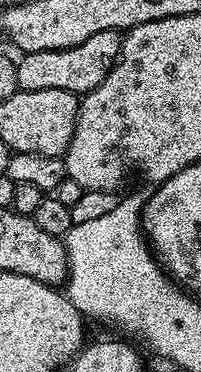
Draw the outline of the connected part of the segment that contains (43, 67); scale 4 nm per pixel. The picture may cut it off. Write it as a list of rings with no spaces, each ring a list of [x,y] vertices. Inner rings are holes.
[[[118,30],[94,32],[90,40],[82,40],[82,44],[62,48],[61,50],[43,50],[24,54],[16,62],[18,84],[21,90],[41,90],[42,88],[62,88],[77,96],[89,94],[112,70],[112,65],[120,55],[122,34]]]

